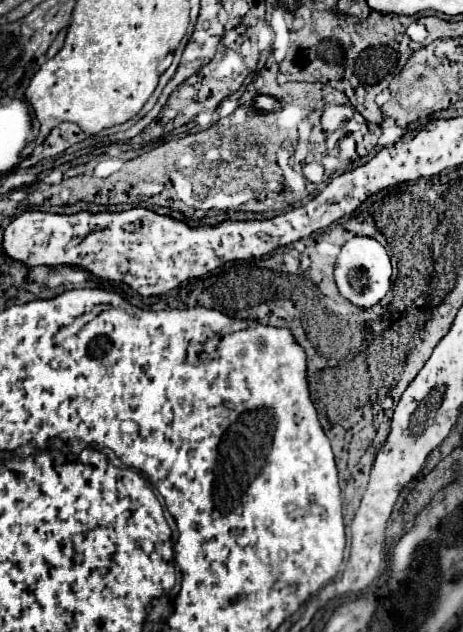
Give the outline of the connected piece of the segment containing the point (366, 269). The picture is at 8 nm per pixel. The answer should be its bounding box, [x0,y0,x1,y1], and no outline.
[333,237,391,309]

